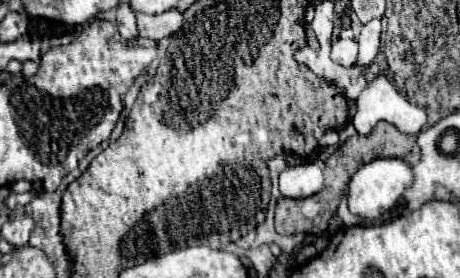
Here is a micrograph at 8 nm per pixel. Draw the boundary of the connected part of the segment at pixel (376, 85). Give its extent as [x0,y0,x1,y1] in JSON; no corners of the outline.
[352,77,426,135]

